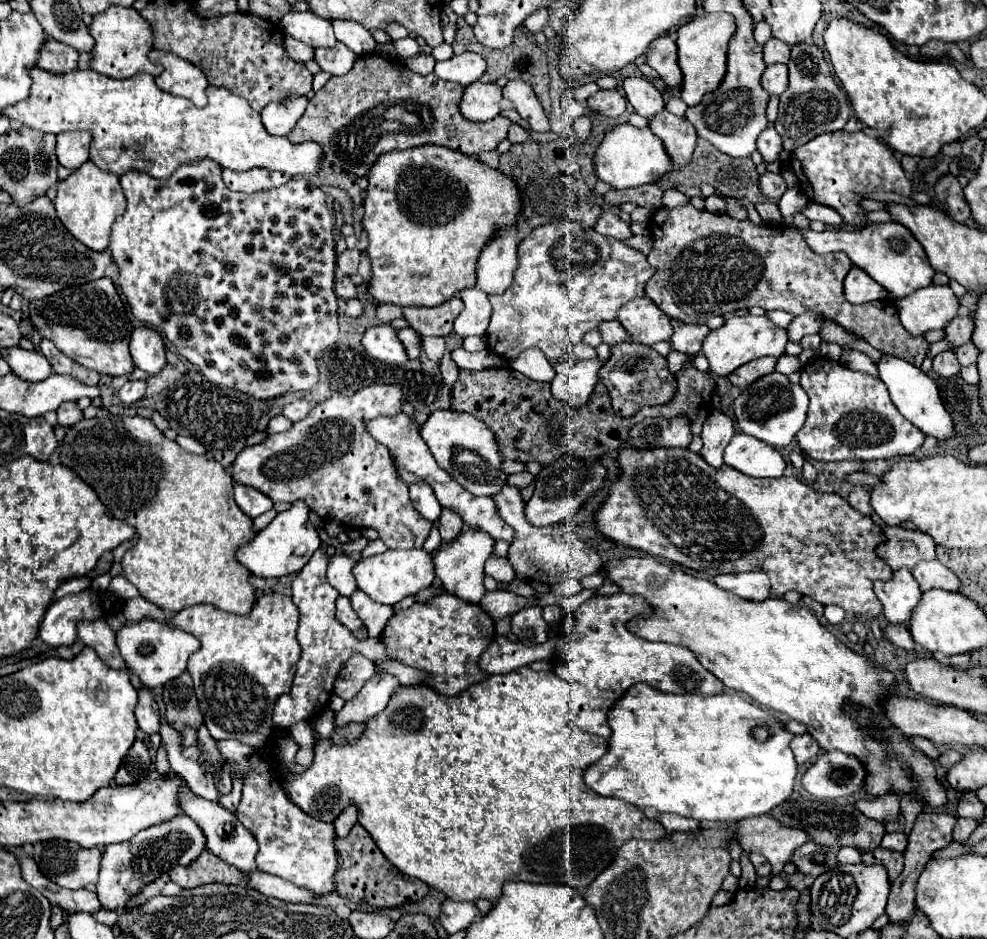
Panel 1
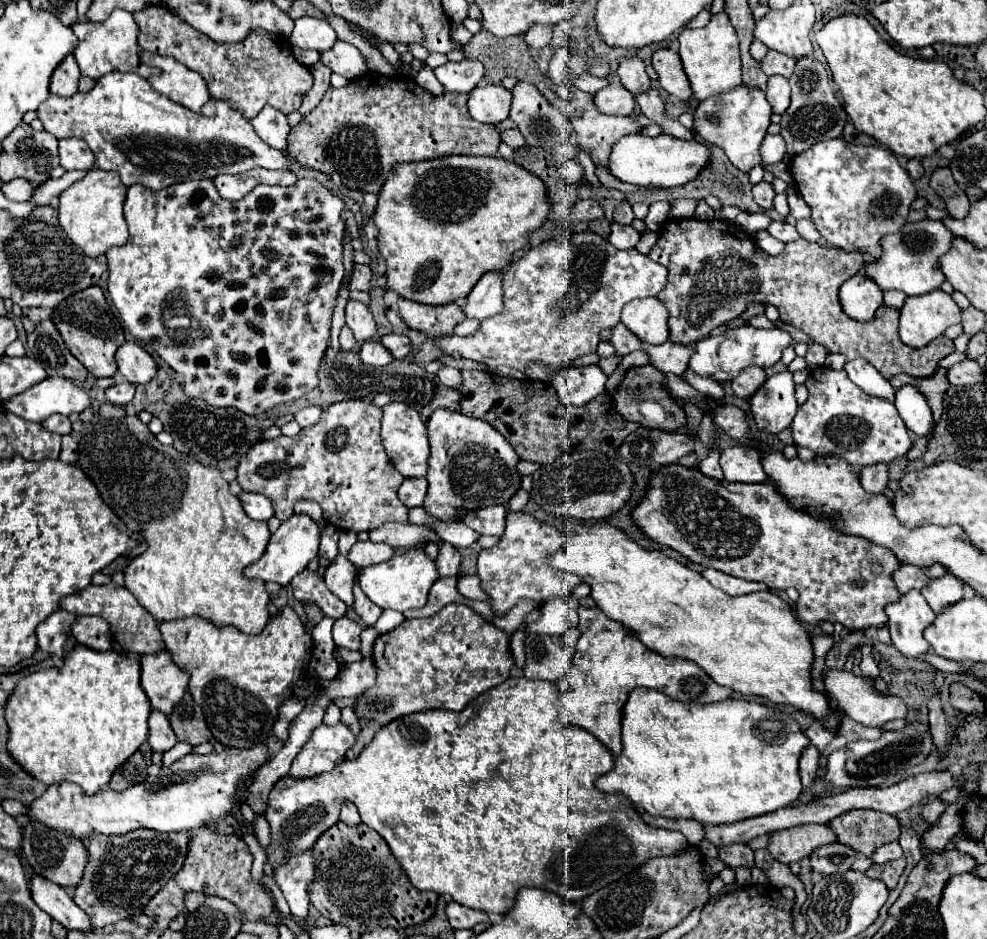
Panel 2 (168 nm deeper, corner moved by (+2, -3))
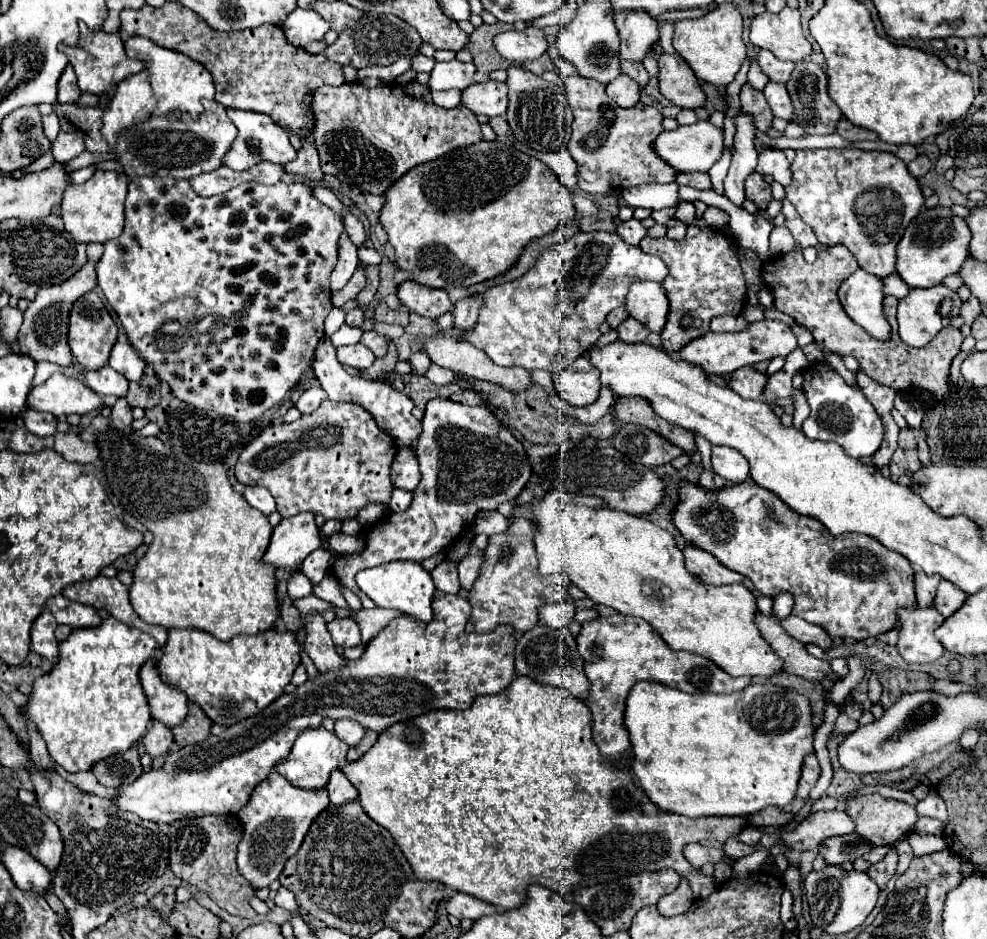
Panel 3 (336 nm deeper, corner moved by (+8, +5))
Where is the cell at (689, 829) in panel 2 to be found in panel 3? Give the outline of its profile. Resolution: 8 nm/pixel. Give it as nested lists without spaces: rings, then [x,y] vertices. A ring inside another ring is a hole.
[[[614,614],[614,616],[596,616],[590,622],[584,622],[580,628],[580,634],[576,636],[576,644],[578,644],[578,652],[584,660],[584,674],[590,682],[588,688],[588,696],[584,698],[584,704],[590,708],[592,712],[592,730],[594,730],[594,740],[602,752],[604,758],[608,758],[616,768],[628,772],[632,776],[630,770],[630,758],[628,758],[628,748],[630,748],[630,740],[628,740],[628,730],[624,728],[624,706],[626,706],[626,696],[630,692],[630,688],[640,682],[640,680],[652,680],[652,682],[660,682],[660,684],[668,684],[676,690],[688,692],[688,694],[696,694],[696,692],[712,692],[712,694],[730,694],[730,692],[738,692],[742,688],[746,688],[750,684],[750,678],[732,678],[728,674],[724,674],[714,662],[692,654],[692,652],[672,652],[662,638],[652,630],[652,626],[648,626],[648,622],[644,622],[642,618],[628,618],[624,614]]]

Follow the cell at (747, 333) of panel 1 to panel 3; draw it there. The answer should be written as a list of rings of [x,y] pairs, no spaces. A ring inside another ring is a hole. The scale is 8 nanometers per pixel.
[[[760,320],[750,324],[746,330],[742,332],[708,332],[700,338],[696,338],[694,342],[688,342],[688,346],[684,346],[684,350],[680,350],[682,360],[702,368],[706,374],[732,374],[736,368],[746,366],[746,364],[758,364],[764,360],[770,360],[774,356],[788,356],[794,348],[796,348],[796,338],[790,330],[790,326],[786,326],[784,322],[778,320]]]

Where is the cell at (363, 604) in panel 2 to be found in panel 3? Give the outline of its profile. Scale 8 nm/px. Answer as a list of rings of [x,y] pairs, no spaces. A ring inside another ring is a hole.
[[[442,398],[430,400],[416,448],[422,480],[414,490],[408,510],[392,512],[390,518],[370,528],[362,552],[340,556],[334,562],[338,582],[350,588],[366,610],[376,604],[366,602],[366,594],[354,582],[360,570],[392,560],[422,562],[454,542],[472,524],[478,510],[496,510],[498,504],[518,496],[530,478],[530,462],[524,446],[508,428],[496,422],[486,406],[464,406]]]

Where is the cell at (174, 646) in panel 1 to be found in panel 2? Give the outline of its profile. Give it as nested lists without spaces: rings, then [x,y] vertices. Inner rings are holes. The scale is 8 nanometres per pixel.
[[[166,650],[140,656],[140,664],[142,688],[152,702],[152,708],[156,708],[164,716],[170,716],[174,706],[182,702],[188,686],[188,674],[172,662],[170,652]]]

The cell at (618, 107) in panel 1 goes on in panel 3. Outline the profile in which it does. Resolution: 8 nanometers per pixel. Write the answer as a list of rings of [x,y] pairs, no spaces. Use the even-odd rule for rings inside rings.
[[[620,74],[616,80],[606,84],[606,94],[620,108],[632,108],[640,98],[640,86],[636,86],[636,82],[632,82],[628,76]]]

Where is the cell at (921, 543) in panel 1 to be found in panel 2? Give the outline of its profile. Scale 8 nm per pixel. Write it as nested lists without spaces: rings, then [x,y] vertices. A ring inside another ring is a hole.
[[[902,564],[900,570],[894,572],[894,582],[900,594],[908,594],[910,590],[922,590],[924,586],[930,584],[930,580],[936,580],[944,576],[946,570],[942,566],[932,566],[932,568],[918,568],[910,564]]]

